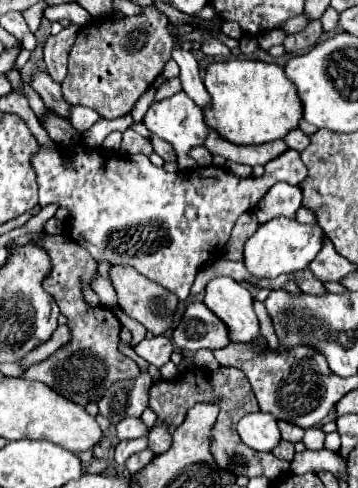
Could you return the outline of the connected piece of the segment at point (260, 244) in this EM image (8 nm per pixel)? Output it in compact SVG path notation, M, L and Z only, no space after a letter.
M273 218L261 224L245 244L245 268L255 278L277 278L279 274L293 274L307 268L323 244L323 230L319 226L299 224L289 218Z

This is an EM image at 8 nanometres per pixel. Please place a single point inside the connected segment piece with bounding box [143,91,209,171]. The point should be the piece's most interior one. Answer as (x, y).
(176, 120)

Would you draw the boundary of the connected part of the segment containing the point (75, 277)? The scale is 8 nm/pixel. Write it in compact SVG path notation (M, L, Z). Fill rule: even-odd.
M41 232L35 244L43 248L51 258L51 272L43 280L43 288L57 300L61 314L67 316L67 328L71 328L71 340L63 348L59 348L59 352L51 354L47 360L31 366L23 374L23 378L39 380L79 406L87 406L89 402L97 404L103 398L107 386L119 380L129 380L133 376L139 376L141 370L135 364L135 360L131 360L119 350L119 340L121 340L119 318L101 304L91 306L85 302L83 286L91 286L91 282L97 278L97 262L91 258L91 254L73 240L69 240L69 236L65 234L51 236Z

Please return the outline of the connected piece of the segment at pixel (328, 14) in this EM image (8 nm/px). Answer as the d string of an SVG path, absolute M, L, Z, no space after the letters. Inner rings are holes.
M327 8L325 14L321 16L321 22L323 22L323 30L329 32L329 30L337 30L337 22L339 22L339 12L335 8Z

